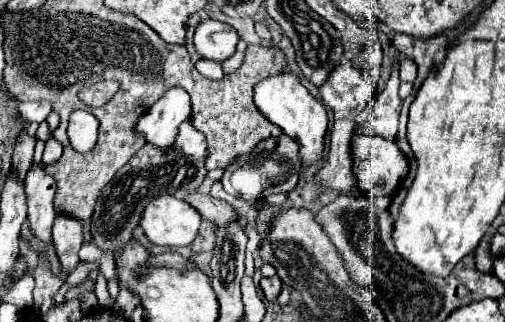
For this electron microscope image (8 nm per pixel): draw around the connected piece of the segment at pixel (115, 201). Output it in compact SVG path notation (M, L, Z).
M185 121L177 135L177 145L173 149L161 151L155 145L145 145L141 151L137 151L129 163L117 171L117 177L109 181L109 185L103 187L91 221L91 237L95 245L103 253L115 253L119 251L129 239L133 237L133 229L139 225L141 215L145 207L159 195L175 195L183 197L183 191L195 191L201 187L207 169L205 169L205 157L207 157L207 141L203 133L193 129L189 121Z

